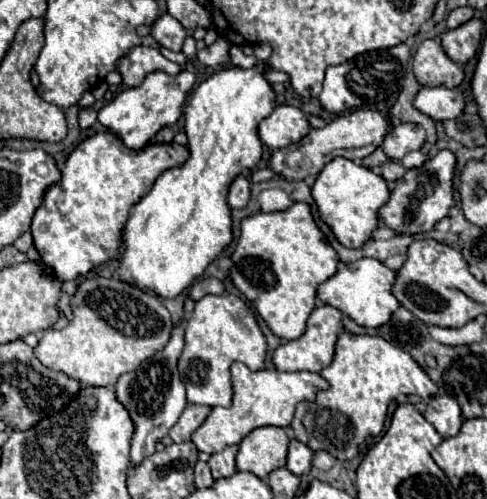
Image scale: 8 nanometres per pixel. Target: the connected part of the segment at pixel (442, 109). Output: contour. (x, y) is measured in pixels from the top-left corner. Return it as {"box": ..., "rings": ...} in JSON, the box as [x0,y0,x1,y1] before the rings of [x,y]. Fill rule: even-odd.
{"box":[414,86,466,120],"rings":[[[434,86],[434,88],[420,88],[420,92],[414,98],[414,106],[428,114],[434,120],[452,120],[464,112],[466,98],[460,90]]]}

